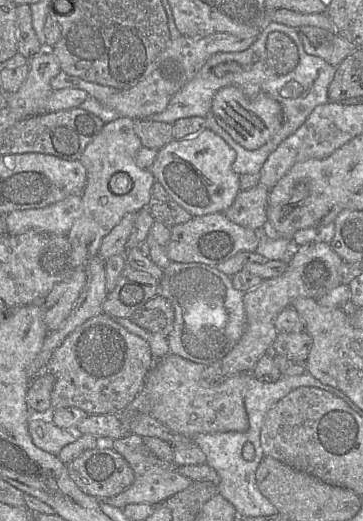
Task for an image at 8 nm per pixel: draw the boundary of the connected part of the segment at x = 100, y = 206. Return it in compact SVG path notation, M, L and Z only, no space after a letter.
M120 116L114 121L104 124L101 132L90 142L83 151L80 161L86 171L86 184L81 192L82 213L74 221L67 234L71 246L72 273L62 282L56 284L43 302L43 317L49 332L57 330L64 323L72 310L86 281L86 265L91 258L98 255L102 239L128 213L137 213L152 203L152 186L156 181L150 169L137 166L135 156L142 143L134 130L132 118Z

